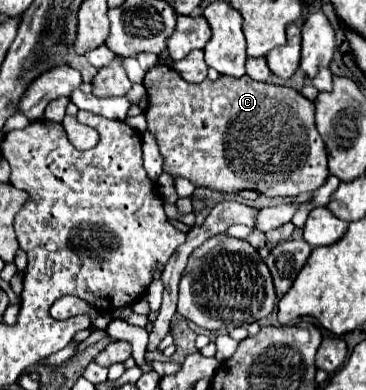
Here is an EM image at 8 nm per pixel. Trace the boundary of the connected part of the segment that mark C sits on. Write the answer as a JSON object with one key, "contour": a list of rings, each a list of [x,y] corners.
{"contour":[[[159,64],[155,68],[151,68],[145,74],[143,86],[147,88],[147,96],[149,96],[149,108],[145,112],[147,116],[147,130],[157,138],[159,144],[159,152],[165,160],[163,170],[171,176],[183,176],[187,180],[193,182],[193,186],[205,186],[211,190],[219,190],[219,192],[241,192],[241,190],[255,190],[267,198],[275,198],[275,196],[299,196],[303,192],[315,192],[317,188],[321,188],[325,184],[325,180],[329,178],[329,170],[327,170],[327,152],[325,152],[325,144],[315,128],[315,104],[309,102],[305,96],[301,96],[297,90],[287,88],[287,86],[275,86],[275,84],[265,84],[265,82],[253,82],[249,76],[243,78],[229,78],[229,76],[219,76],[219,80],[211,82],[209,78],[201,84],[187,84],[171,66]]]}

